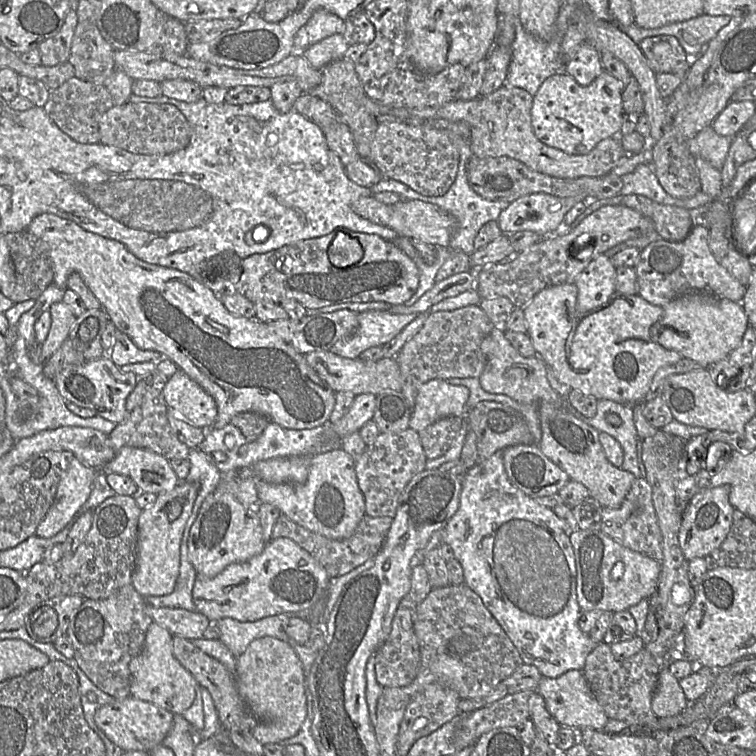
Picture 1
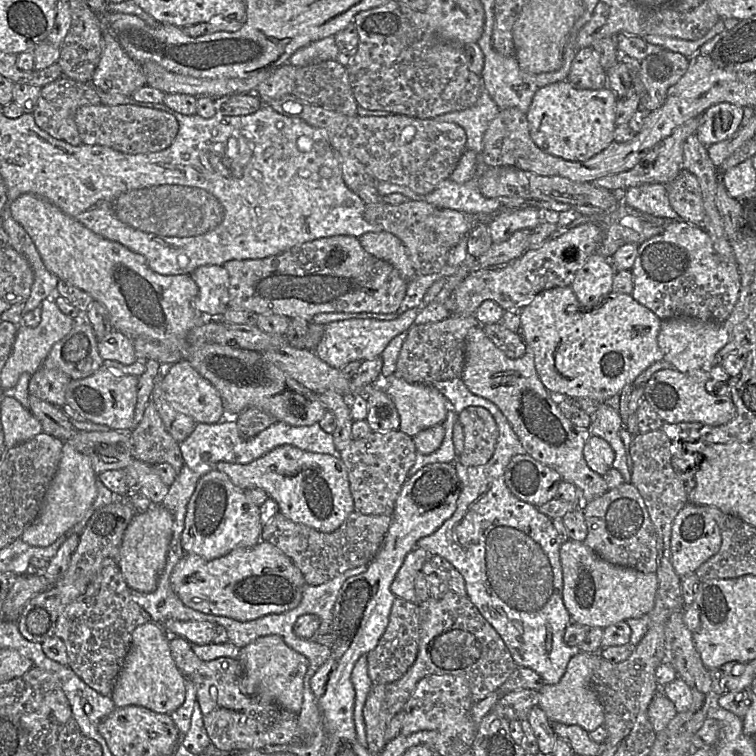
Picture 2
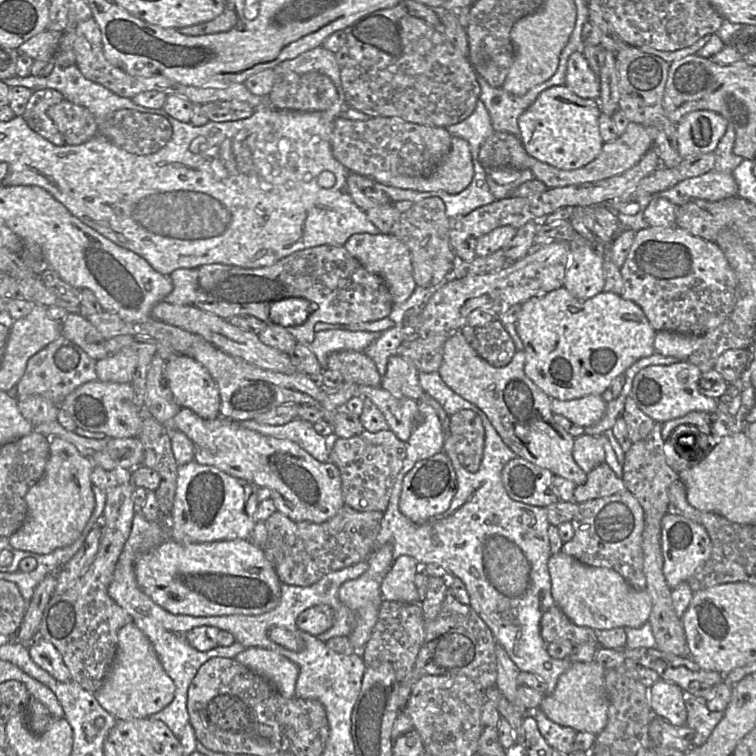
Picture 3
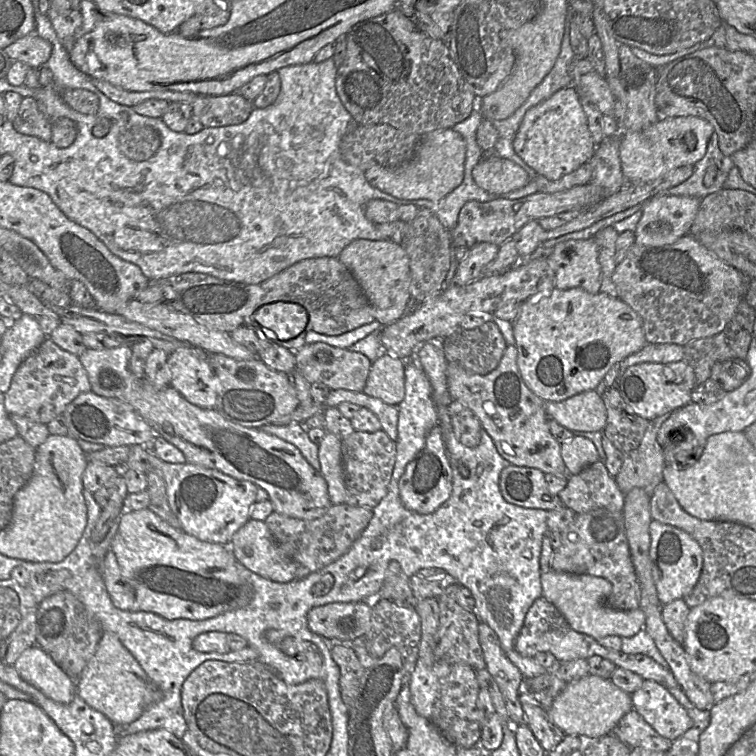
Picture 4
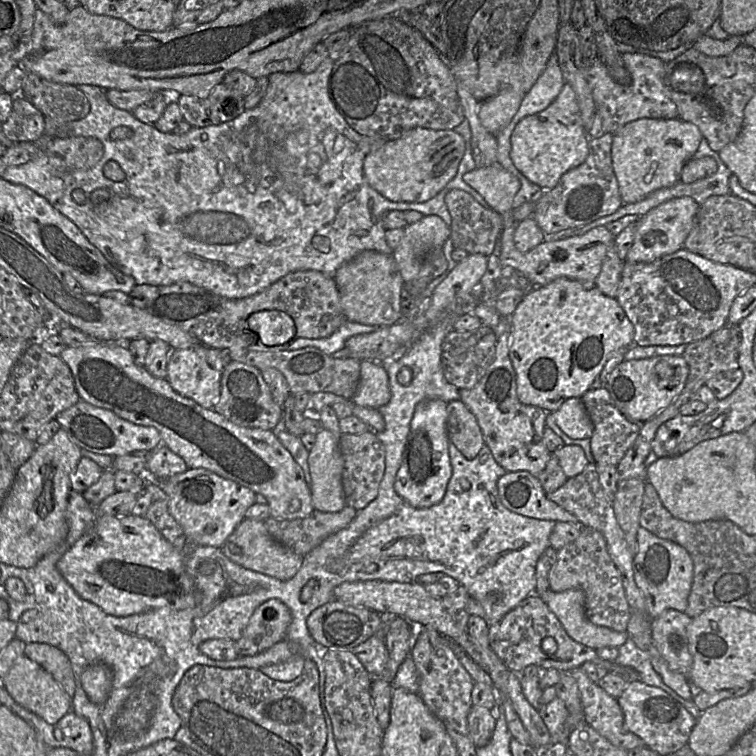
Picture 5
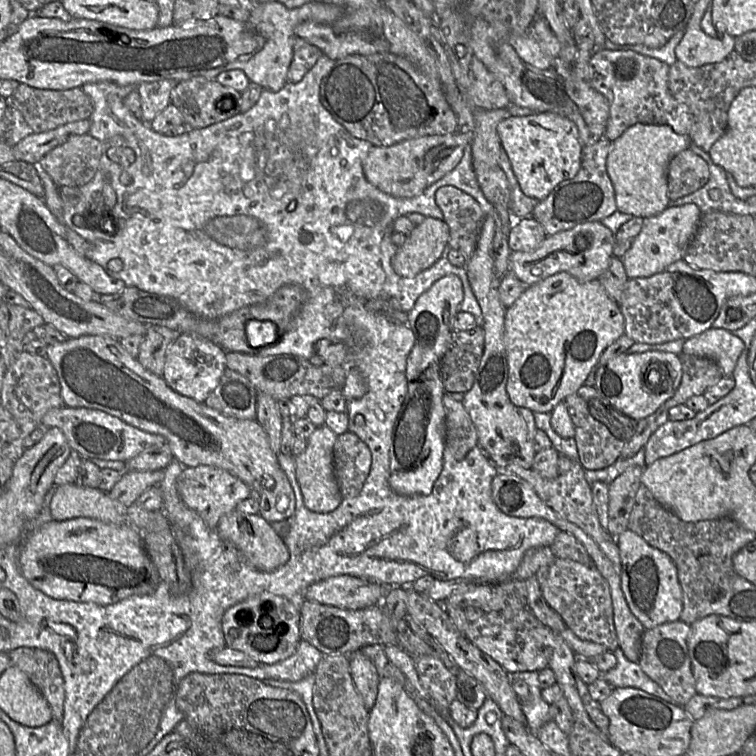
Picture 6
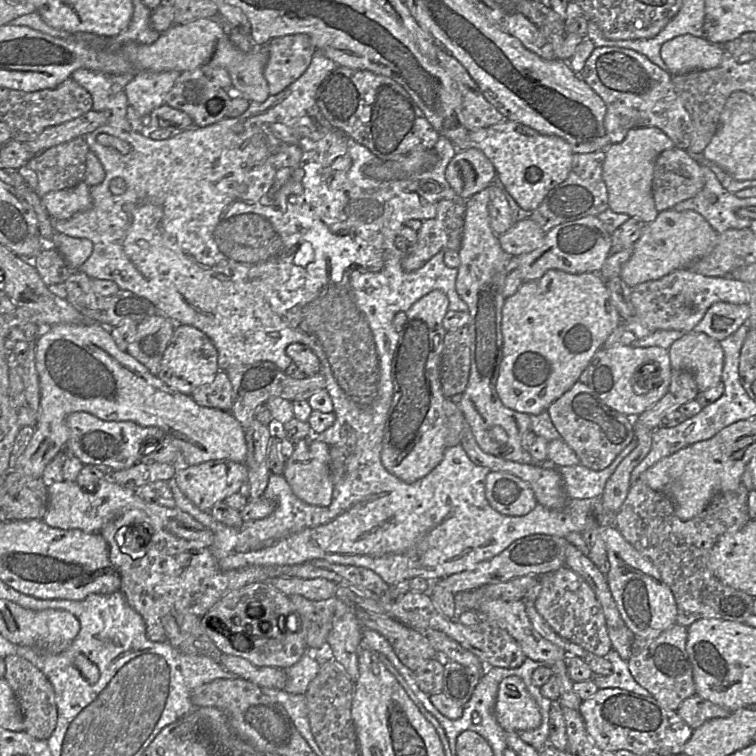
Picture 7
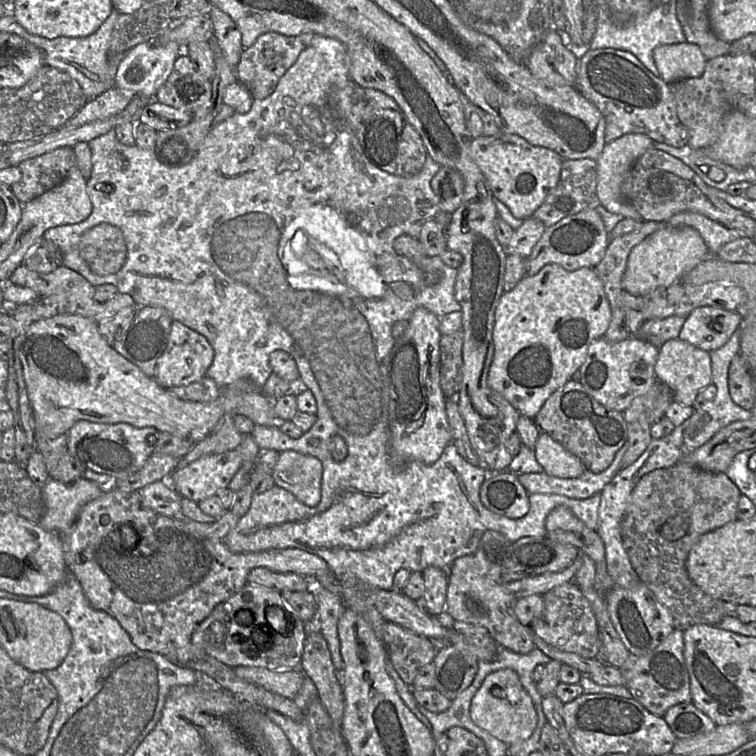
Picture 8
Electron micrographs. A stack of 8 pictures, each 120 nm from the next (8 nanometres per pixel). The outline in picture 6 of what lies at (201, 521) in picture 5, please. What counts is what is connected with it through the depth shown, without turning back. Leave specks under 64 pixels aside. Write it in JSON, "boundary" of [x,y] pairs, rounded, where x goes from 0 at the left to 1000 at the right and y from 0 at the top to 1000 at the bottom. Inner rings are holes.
{"boundary":[[[278,615],[243,619],[234,632],[234,649],[243,667],[258,676],[271,693],[286,700],[294,683],[311,675],[320,661],[331,659],[332,647],[302,623]]]}

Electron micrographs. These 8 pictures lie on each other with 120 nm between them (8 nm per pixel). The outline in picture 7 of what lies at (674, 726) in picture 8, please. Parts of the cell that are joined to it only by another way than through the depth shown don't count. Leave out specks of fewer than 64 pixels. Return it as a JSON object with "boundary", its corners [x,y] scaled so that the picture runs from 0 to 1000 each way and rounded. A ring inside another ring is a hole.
{"boundary":[[[922,919],[905,926],[894,942],[915,966],[922,964],[937,952],[960,950],[968,944]]]}

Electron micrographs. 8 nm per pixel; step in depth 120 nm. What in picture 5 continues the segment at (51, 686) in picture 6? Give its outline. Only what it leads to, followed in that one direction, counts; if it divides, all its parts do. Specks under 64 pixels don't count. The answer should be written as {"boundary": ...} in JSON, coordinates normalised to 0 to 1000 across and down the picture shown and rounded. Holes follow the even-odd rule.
{"boundary":[[[45,849],[34,853],[30,865],[65,889],[97,923],[101,910],[99,896],[94,876],[85,862],[75,856]]]}

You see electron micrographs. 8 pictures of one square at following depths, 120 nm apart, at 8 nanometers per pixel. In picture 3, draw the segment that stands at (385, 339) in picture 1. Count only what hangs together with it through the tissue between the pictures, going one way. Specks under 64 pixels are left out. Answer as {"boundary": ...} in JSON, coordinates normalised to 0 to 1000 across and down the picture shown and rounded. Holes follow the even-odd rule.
{"boundary":[[[452,435],[427,437],[417,442],[415,450],[409,459],[419,472],[427,488],[426,491],[429,491],[437,468],[455,463],[480,466],[501,442]]]}

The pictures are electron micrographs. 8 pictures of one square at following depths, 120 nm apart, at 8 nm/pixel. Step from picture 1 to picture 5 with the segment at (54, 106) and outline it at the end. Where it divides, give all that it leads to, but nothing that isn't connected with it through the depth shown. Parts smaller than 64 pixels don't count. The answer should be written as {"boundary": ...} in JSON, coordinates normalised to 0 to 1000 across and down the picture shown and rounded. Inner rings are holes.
{"boundary":[[[19,127],[15,149],[1,172],[17,189],[50,188],[60,181],[60,155],[29,127]]]}

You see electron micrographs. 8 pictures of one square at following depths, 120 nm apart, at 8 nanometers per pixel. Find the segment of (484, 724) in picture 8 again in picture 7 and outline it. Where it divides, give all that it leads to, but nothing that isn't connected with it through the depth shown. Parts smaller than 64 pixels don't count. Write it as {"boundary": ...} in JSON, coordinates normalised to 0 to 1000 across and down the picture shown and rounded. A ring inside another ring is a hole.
{"boundary":[[[673,894],[661,902],[655,948],[669,968],[688,970],[714,959],[713,937],[688,896]]]}

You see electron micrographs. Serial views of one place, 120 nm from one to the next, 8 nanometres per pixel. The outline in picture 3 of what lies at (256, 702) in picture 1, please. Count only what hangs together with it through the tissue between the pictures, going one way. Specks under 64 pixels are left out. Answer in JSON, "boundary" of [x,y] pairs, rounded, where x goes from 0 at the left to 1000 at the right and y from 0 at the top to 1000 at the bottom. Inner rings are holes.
{"boundary":[[[329,856],[316,864],[311,872],[352,897],[374,922],[390,922],[396,884],[380,869],[349,857]]]}

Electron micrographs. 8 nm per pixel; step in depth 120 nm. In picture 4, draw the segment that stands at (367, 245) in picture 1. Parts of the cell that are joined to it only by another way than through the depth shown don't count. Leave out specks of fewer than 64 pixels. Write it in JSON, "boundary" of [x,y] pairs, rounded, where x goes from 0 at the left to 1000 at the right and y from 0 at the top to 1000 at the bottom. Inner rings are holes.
{"boundary":[[[446,340],[398,344],[341,376],[302,372],[262,360],[201,370],[198,376],[213,381],[217,401],[253,418],[276,435],[306,442],[320,430],[341,433],[351,446],[360,450],[354,452],[388,466],[393,466],[405,455],[403,446],[409,438],[437,444],[451,443],[496,423],[495,410],[475,374]],[[366,398],[393,401],[407,413],[409,422],[403,437],[388,448],[369,450],[361,438],[345,433],[335,423],[335,415],[345,405]]]}

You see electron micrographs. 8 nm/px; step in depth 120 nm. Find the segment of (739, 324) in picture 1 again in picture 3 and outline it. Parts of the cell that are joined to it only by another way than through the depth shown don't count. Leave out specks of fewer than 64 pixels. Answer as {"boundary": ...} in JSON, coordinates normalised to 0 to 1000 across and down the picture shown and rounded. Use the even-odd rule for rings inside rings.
{"boundary":[[[886,438],[868,439],[865,450],[866,466],[877,471],[894,472],[902,478],[907,478],[926,455],[927,444]]]}

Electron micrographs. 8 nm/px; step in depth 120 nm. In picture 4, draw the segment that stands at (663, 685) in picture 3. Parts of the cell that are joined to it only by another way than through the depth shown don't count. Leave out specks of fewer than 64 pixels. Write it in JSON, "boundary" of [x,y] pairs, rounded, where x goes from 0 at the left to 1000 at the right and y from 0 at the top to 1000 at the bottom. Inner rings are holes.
{"boundary":[[[852,899],[849,907],[835,918],[837,938],[876,975],[893,980],[915,962],[915,951],[907,939],[877,906]]]}

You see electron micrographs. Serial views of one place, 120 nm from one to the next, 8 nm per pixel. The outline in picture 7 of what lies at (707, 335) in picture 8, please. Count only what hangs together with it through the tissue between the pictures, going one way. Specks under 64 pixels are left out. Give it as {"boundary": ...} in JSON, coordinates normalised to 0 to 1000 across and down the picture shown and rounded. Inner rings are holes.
{"boundary":[[[948,399],[940,403],[915,439],[930,439],[948,451],[972,440],[992,418],[989,402]]]}

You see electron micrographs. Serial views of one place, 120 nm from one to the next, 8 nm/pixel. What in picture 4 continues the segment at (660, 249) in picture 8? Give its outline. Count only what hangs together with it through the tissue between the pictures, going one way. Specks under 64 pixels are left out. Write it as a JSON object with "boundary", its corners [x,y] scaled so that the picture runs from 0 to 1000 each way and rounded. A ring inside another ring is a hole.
{"boundary":[[[868,258],[856,265],[849,274],[849,286],[839,306],[844,324],[874,327],[893,321],[911,308],[923,280],[927,263],[897,258]]]}

